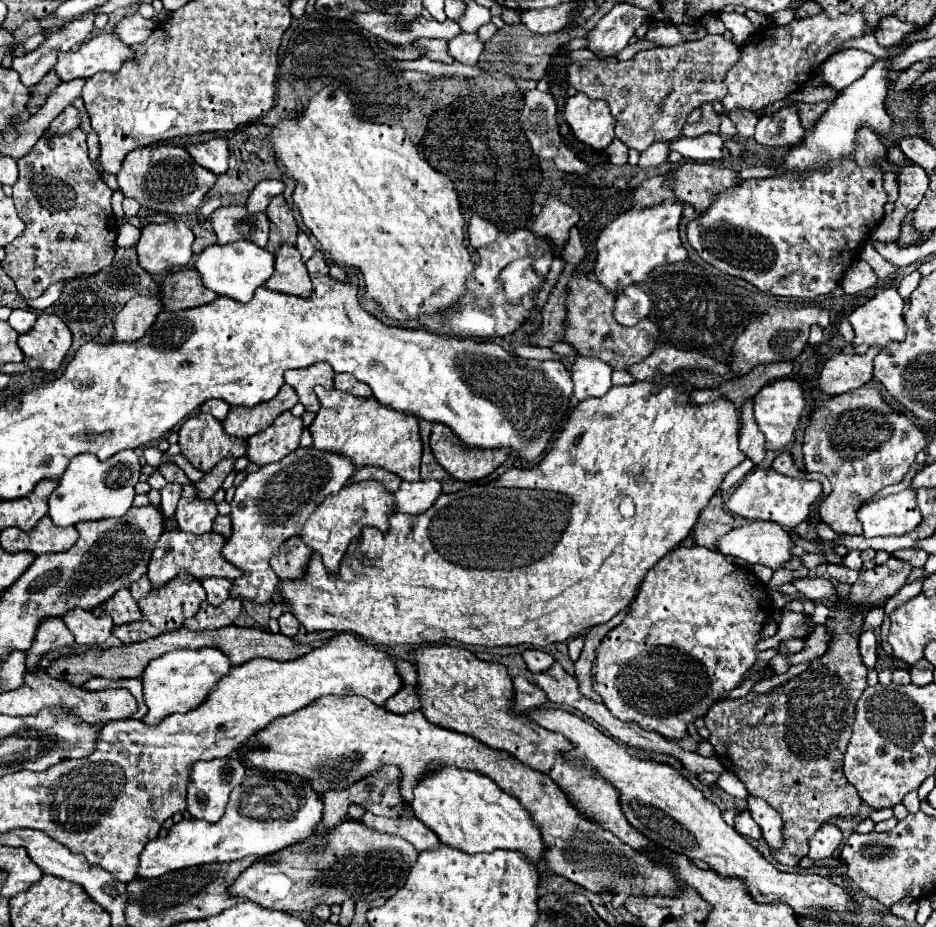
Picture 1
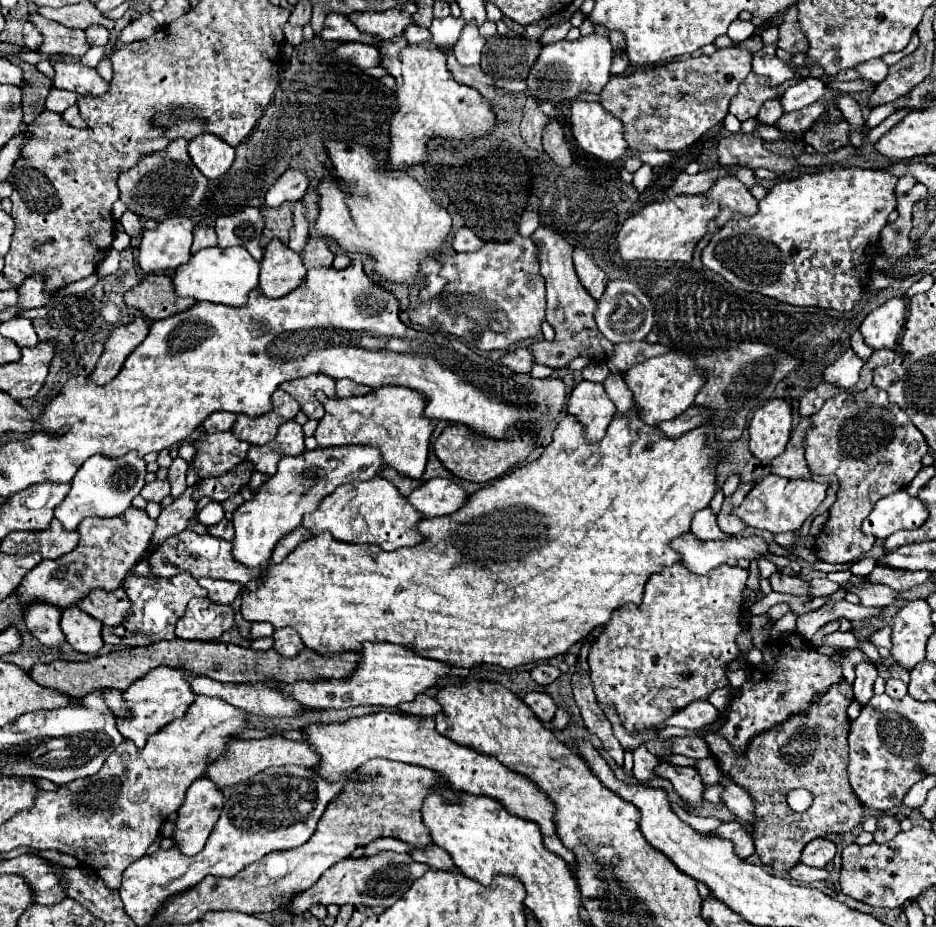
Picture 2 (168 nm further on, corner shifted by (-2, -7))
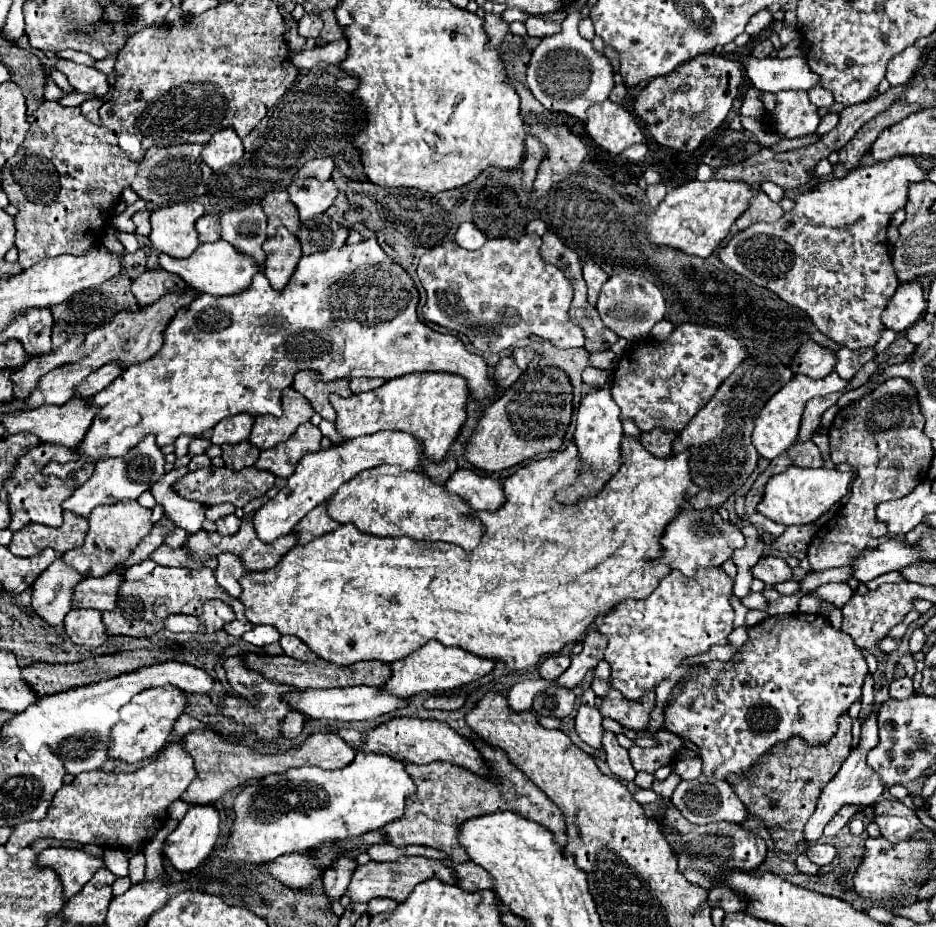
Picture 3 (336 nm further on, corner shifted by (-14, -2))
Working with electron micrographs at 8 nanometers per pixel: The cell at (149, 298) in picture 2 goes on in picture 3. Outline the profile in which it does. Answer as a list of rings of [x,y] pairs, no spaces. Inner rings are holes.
[[[146,270],[132,284],[132,294],[136,296],[140,306],[150,306],[168,292],[182,294],[186,290],[188,290],[186,282],[180,276],[170,274],[166,270]]]

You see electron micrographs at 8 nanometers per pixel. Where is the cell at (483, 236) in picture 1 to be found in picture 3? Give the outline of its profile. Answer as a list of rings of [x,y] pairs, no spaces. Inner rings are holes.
[[[464,222],[458,232],[456,232],[456,244],[466,248],[466,250],[476,250],[480,248],[484,242],[486,242],[486,234],[482,230],[478,230],[474,224],[470,222]]]

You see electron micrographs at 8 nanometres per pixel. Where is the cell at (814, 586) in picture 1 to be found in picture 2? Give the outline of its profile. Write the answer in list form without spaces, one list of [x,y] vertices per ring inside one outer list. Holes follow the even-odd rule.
[[[774,571],[768,581],[772,585],[772,591],[778,591],[778,593],[792,593],[792,595],[810,593],[810,585],[796,575],[784,575],[782,571]]]

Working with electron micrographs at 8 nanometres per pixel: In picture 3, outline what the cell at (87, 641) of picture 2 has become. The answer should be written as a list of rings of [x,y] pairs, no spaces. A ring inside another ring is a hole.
[[[70,610],[64,618],[64,628],[72,642],[86,648],[98,648],[108,640],[102,614],[98,610]]]

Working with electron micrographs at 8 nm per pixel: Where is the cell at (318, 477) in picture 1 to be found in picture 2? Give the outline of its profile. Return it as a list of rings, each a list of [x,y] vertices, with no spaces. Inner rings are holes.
[[[350,445],[350,447],[318,447],[314,451],[304,451],[298,457],[284,457],[278,463],[278,471],[270,477],[252,501],[246,501],[234,511],[234,557],[248,567],[262,567],[272,555],[274,545],[302,523],[304,513],[310,513],[318,503],[332,493],[338,485],[350,483],[354,479],[374,479],[384,467],[382,453],[372,445]]]

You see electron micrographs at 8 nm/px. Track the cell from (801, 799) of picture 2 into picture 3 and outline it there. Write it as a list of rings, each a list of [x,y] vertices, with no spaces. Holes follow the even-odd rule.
[[[872,704],[870,716],[866,716],[866,720],[862,722],[858,746],[850,752],[850,756],[846,758],[846,762],[842,764],[842,768],[838,770],[838,774],[836,774],[836,776],[822,788],[822,792],[820,792],[816,812],[812,814],[812,818],[808,820],[808,824],[806,824],[806,828],[804,828],[806,844],[812,844],[812,842],[820,840],[824,826],[832,820],[832,816],[834,816],[842,806],[846,806],[846,804],[856,804],[856,806],[862,806],[862,808],[864,808],[864,806],[872,806],[872,804],[876,802],[876,798],[884,792],[884,786],[882,786],[882,782],[878,780],[878,776],[874,776],[874,772],[870,772],[870,768],[866,766],[866,754],[868,754],[868,750],[872,750],[872,748],[878,744],[878,724],[876,724],[876,718],[878,718],[878,706]]]

